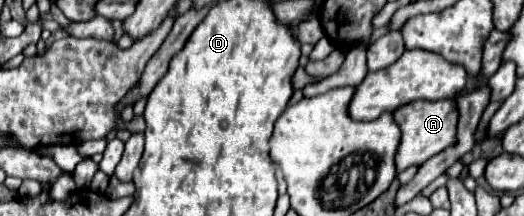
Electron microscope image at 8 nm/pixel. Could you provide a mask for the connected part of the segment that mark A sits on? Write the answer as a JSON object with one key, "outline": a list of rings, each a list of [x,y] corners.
{"outline":[[[450,99],[440,101],[414,101],[404,107],[398,107],[394,111],[394,119],[402,129],[402,139],[396,155],[396,167],[398,173],[404,171],[410,165],[422,165],[432,155],[448,149],[456,141],[456,129],[458,129],[458,105]]]}

